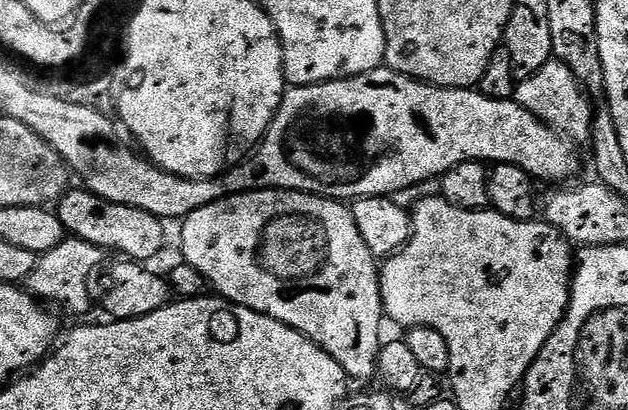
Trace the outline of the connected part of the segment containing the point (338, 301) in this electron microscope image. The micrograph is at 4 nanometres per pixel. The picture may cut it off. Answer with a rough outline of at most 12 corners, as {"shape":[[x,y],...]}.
{"shape":[[251,191],[180,220],[218,296],[350,380],[381,354],[381,272],[344,202]]}

